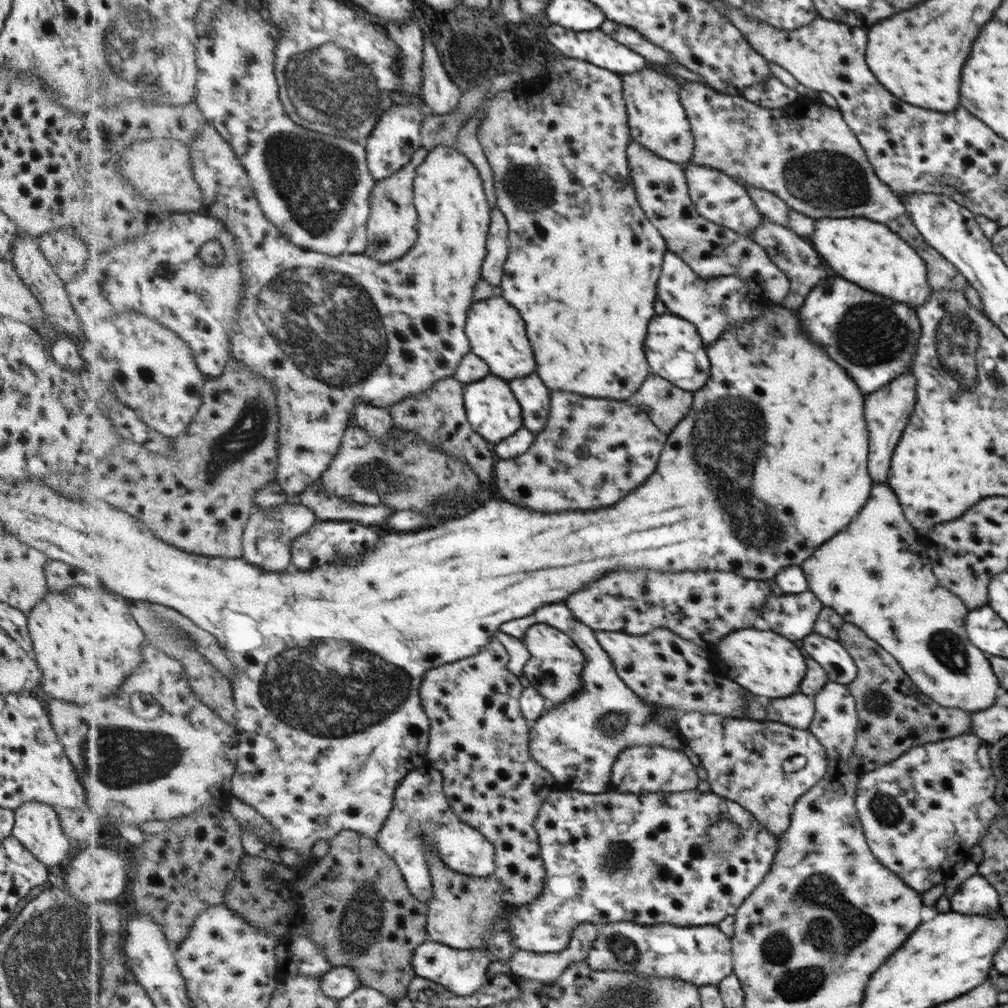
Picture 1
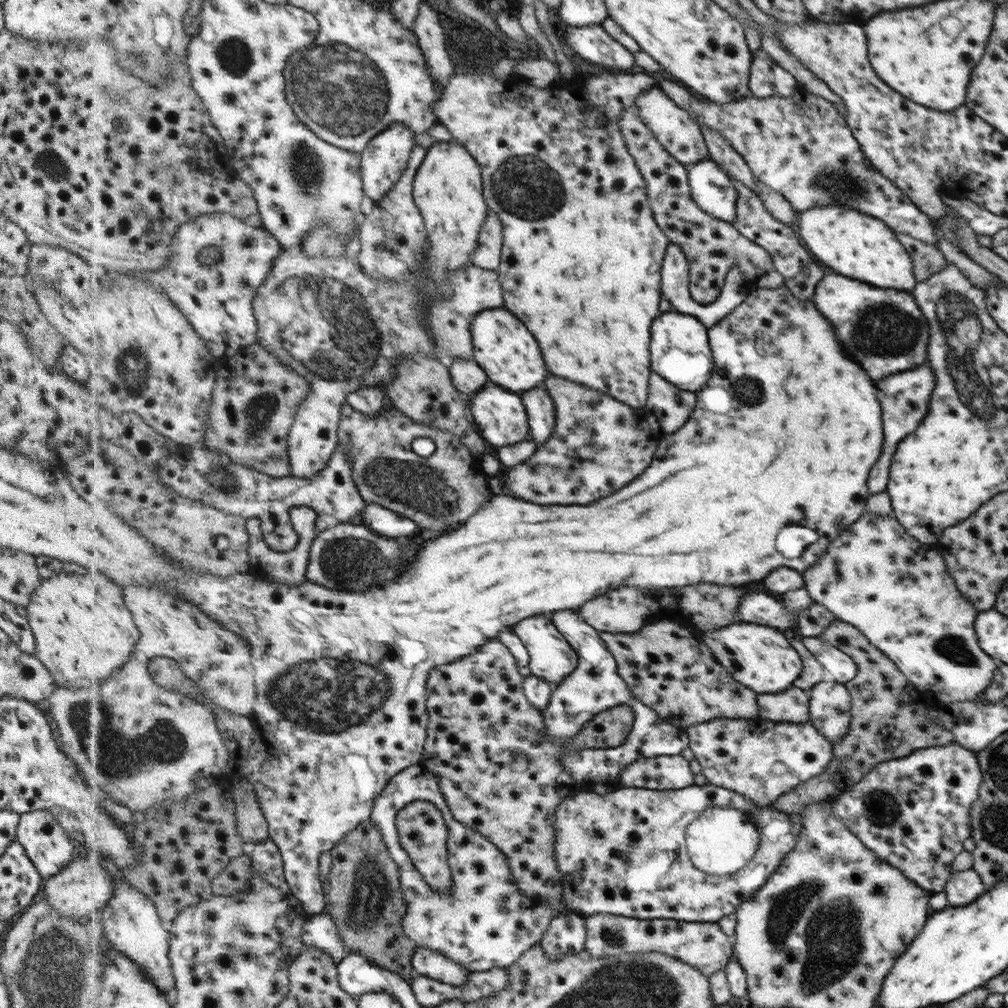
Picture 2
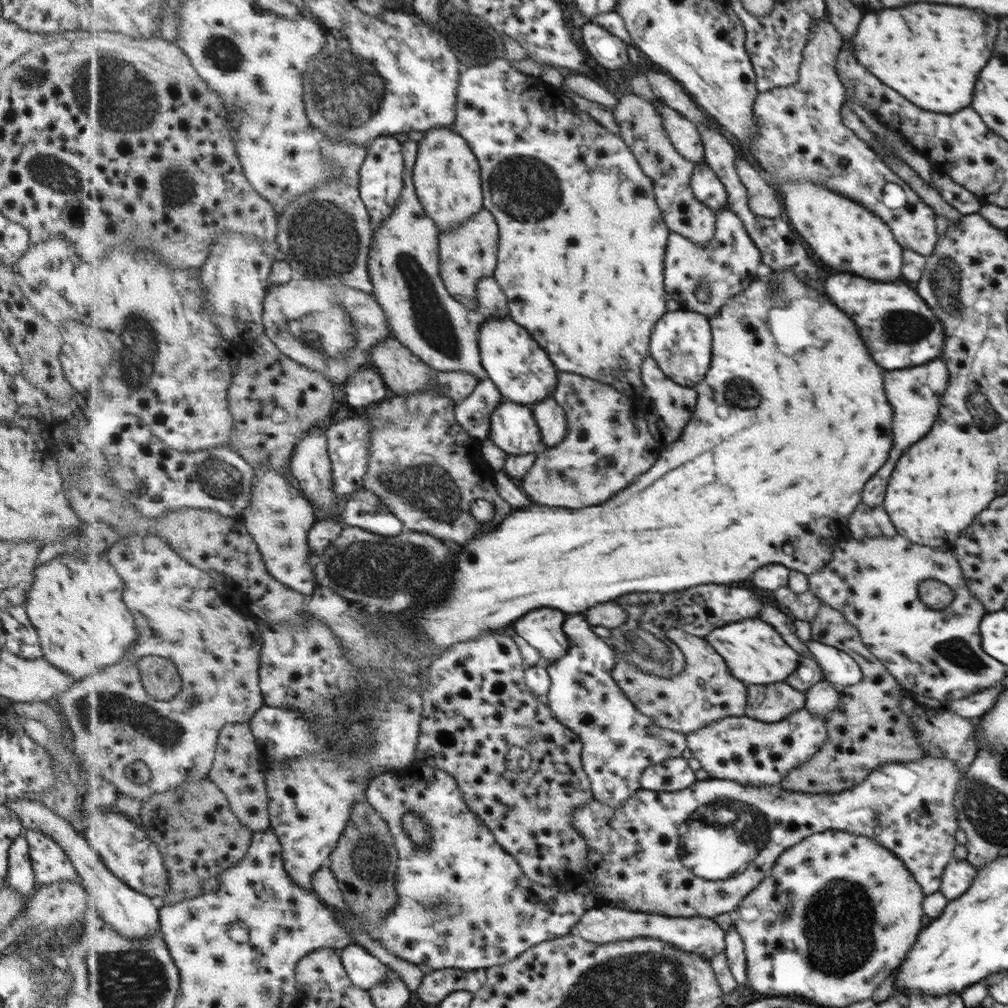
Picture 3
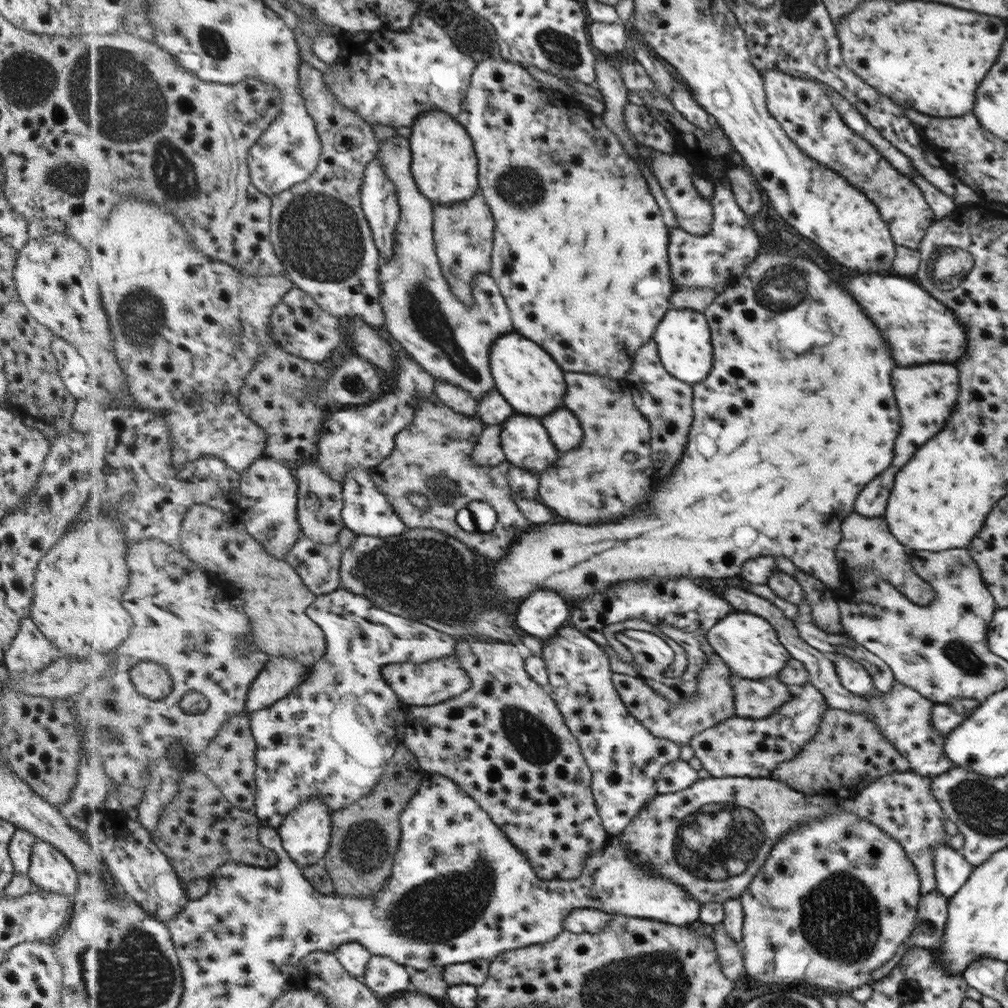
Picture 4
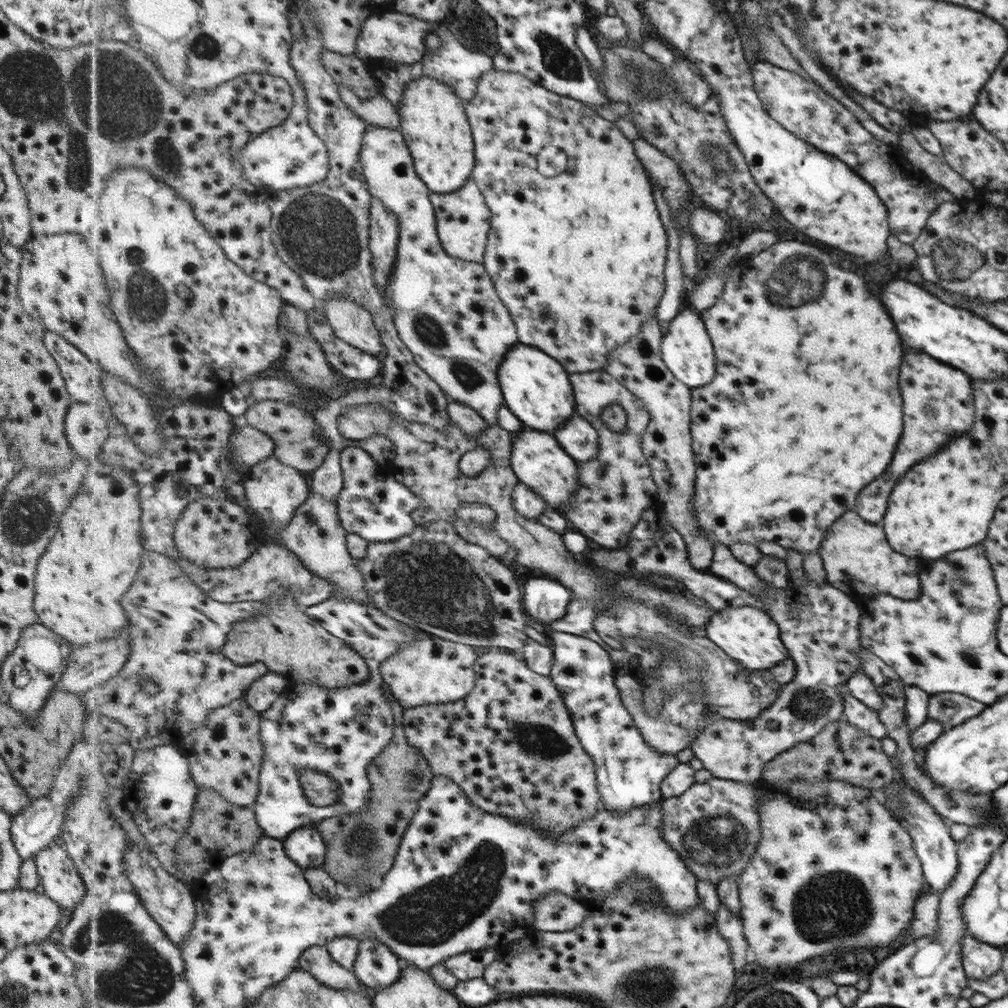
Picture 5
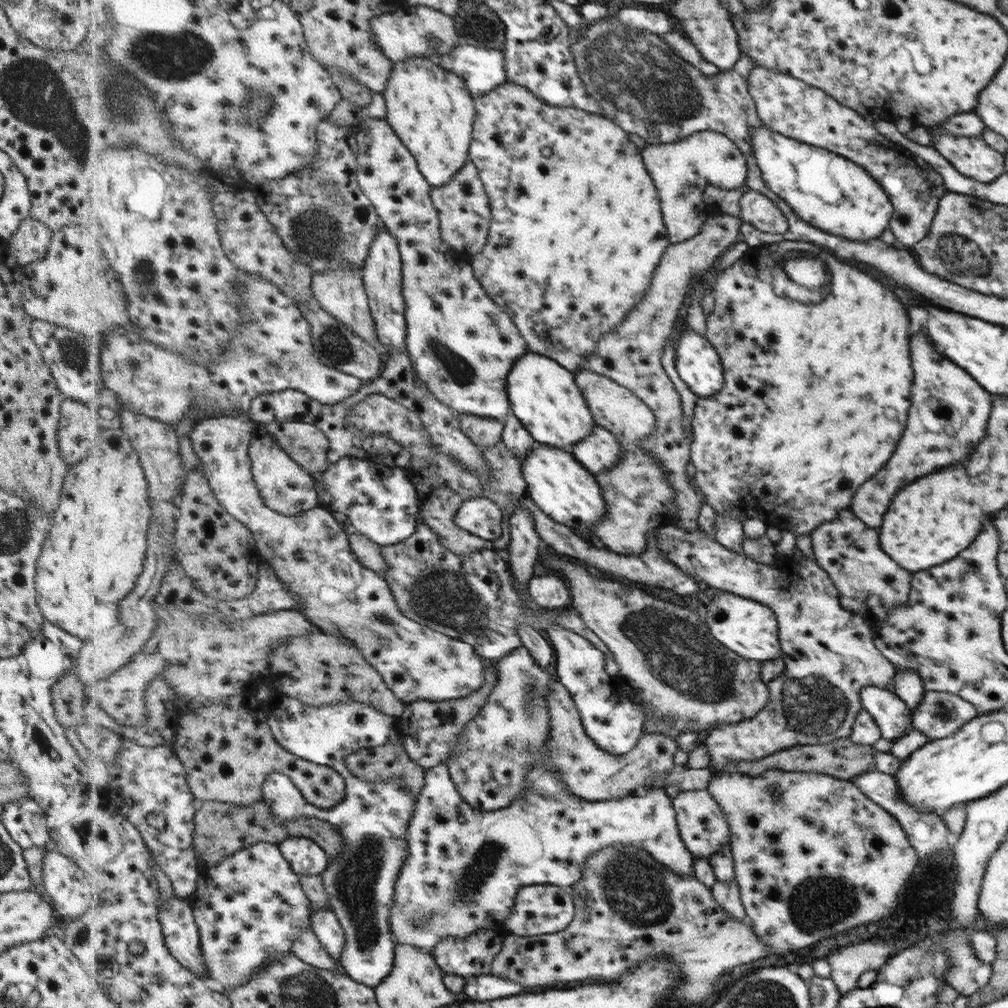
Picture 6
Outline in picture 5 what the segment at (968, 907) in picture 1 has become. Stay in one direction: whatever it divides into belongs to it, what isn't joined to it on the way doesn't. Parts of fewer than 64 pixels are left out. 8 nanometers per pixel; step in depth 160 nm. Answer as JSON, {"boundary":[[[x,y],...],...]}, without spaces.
{"boundary":[[[896,780],[887,783],[880,791],[875,792],[878,797],[885,800],[885,796],[896,796],[898,800],[904,802],[902,818],[906,820],[906,829],[911,836],[915,853],[921,861],[921,868],[924,868],[924,875],[929,890],[941,892],[952,882],[953,875],[957,872],[956,848],[957,842],[949,837],[948,827],[940,819],[940,815],[935,812],[932,806],[918,797],[912,789],[903,785],[900,787]]]}

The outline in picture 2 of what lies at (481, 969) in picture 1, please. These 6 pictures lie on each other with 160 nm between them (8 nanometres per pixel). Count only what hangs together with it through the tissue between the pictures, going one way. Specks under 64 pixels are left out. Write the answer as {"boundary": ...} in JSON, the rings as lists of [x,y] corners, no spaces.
{"boundary":[[[427,948],[416,950],[412,963],[415,971],[445,984],[463,986],[471,971],[451,960],[444,953]]]}

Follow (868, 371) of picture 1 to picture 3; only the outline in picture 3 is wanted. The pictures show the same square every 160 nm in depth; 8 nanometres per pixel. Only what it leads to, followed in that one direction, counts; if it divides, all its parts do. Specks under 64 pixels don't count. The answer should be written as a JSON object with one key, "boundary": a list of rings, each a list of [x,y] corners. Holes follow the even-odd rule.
{"boundary":[[[833,274],[825,280],[823,292],[827,292],[833,304],[841,304],[841,308],[857,320],[857,328],[861,328],[861,336],[869,340],[869,348],[873,348],[873,356],[877,356],[877,364],[881,364],[881,368],[899,370],[916,367],[942,354],[945,343],[942,324],[908,282],[902,279],[875,282],[851,274]],[[895,328],[897,338],[893,338]]]}

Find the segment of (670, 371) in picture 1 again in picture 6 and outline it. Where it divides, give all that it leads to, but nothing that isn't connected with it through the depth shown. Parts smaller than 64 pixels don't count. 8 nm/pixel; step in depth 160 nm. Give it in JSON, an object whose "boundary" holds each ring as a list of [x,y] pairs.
{"boundary":[[[685,328],[676,347],[675,364],[680,378],[698,397],[715,396],[724,390],[723,360],[706,336]]]}

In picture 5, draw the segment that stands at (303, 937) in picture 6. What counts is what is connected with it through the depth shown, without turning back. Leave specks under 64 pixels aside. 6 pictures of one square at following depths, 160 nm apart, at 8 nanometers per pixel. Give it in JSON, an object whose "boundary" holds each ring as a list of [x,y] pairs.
{"boundary":[[[324,946],[309,948],[303,952],[299,958],[299,968],[311,972],[321,984],[334,989],[367,990],[356,974],[339,964]]]}

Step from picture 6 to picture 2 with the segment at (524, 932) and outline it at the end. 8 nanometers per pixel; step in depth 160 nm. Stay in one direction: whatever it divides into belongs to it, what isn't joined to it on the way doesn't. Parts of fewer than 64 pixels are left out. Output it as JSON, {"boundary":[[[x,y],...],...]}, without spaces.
{"boundary":[[[597,914],[588,916],[586,950],[594,957],[617,956],[629,952],[661,952],[685,961],[705,976],[727,970],[734,955],[734,942],[718,923],[685,923],[672,919],[641,920],[637,918]]]}

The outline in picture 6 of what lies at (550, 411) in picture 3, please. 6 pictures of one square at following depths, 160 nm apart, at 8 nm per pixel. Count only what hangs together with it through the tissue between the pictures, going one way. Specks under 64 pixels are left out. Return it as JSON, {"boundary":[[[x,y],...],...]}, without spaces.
{"boundary":[[[595,426],[595,430],[583,443],[573,447],[573,455],[595,476],[621,463],[625,450],[609,429]]]}

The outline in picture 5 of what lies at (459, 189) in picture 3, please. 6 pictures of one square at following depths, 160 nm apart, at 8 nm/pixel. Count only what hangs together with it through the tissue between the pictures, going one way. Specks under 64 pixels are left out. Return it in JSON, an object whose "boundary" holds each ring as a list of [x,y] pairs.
{"boundary":[[[423,76],[407,84],[398,113],[400,129],[412,152],[416,171],[432,192],[447,194],[465,186],[476,167],[476,141],[463,100],[455,88]]]}

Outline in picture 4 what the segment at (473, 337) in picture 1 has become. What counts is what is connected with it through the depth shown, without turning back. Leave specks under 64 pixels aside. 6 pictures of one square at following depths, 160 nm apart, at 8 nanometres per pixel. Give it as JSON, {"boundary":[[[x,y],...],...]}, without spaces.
{"boundary":[[[518,332],[502,334],[492,349],[492,373],[496,390],[513,405],[515,412],[543,419],[565,406],[568,384],[564,368],[545,349]]]}

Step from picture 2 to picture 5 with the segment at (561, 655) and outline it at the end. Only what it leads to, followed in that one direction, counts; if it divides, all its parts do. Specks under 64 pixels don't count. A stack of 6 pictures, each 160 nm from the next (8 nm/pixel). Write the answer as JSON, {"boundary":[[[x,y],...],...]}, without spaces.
{"boundary":[[[533,578],[525,584],[525,608],[544,627],[562,619],[573,599],[571,590],[559,581]]]}

